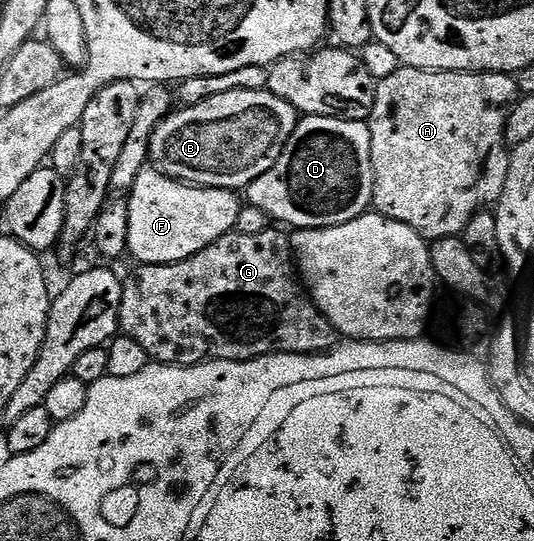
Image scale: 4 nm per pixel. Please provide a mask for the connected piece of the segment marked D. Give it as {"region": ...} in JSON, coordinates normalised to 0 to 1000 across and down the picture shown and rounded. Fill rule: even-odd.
{"region":[[[567,214],[521,298],[491,327],[461,348],[461,368],[470,381],[491,386],[504,407],[541,412],[541,421],[624,420],[663,409],[697,383],[700,364],[700,305],[693,283],[693,238],[687,226],[648,224],[633,216]]]}

